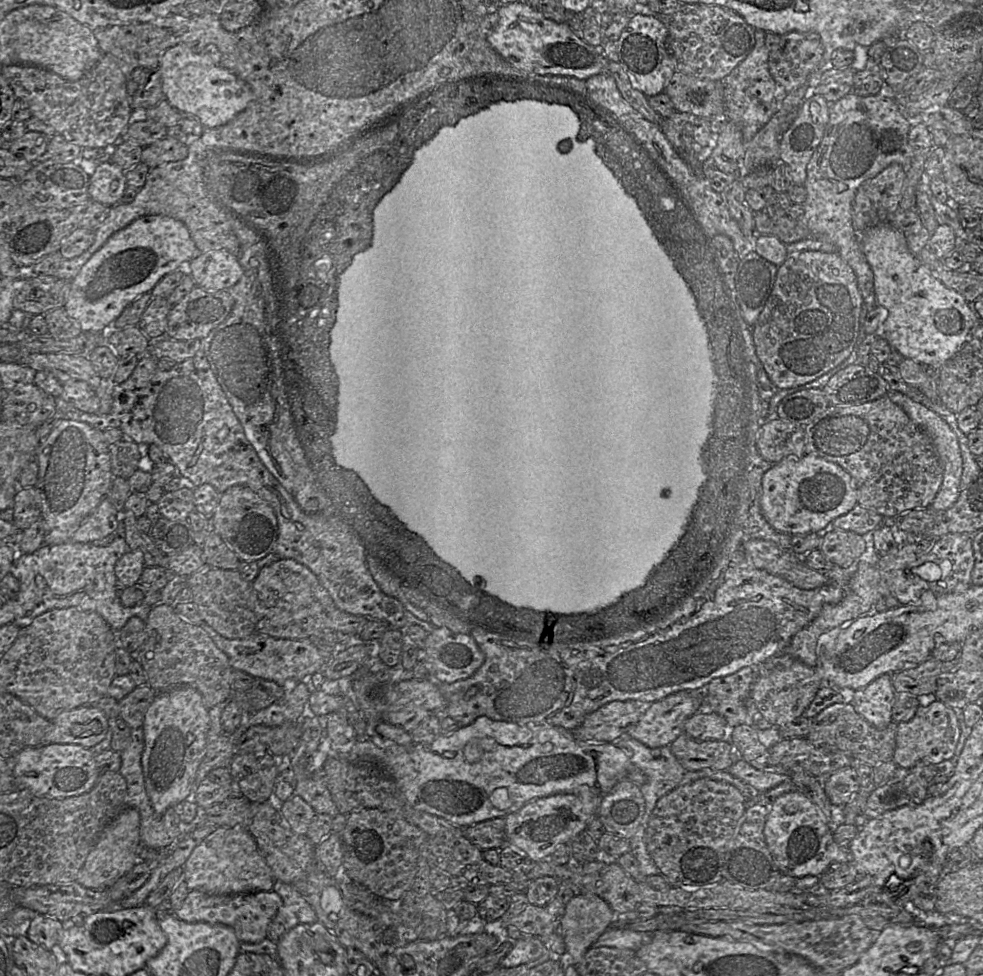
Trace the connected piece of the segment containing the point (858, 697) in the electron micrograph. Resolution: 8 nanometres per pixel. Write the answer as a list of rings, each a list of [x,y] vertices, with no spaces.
[[[884,674],[866,687],[849,693],[849,702],[869,724],[884,729],[892,722],[895,694],[891,674]]]

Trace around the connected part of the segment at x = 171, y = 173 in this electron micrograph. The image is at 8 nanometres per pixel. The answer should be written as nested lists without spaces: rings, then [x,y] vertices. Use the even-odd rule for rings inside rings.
[[[202,135],[191,139],[187,145],[188,154],[185,159],[163,163],[151,168],[144,186],[138,190],[134,200],[130,203],[118,203],[110,207],[107,218],[94,230],[93,244],[81,255],[72,259],[63,259],[54,276],[71,281],[110,236],[136,219],[150,215],[164,215],[182,222],[188,229],[199,253],[225,249],[238,257],[240,246],[231,228],[231,217],[219,207],[209,193],[204,181],[204,159],[207,153],[222,150],[208,149],[204,144],[210,143]]]

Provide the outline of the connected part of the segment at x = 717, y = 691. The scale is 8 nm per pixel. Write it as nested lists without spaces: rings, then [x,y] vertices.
[[[746,666],[733,674],[712,679],[703,689],[703,702],[698,711],[721,715],[731,728],[744,723],[753,725],[754,715],[758,712],[752,702],[751,687],[758,678],[758,667]]]

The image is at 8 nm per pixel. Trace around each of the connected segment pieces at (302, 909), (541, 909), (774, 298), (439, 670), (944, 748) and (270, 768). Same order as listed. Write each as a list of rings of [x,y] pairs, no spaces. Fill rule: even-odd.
[[[276,880],[272,891],[282,898],[283,905],[278,913],[282,913],[287,931],[299,924],[318,922],[313,907],[292,885]]]
[[[555,898],[544,906],[529,904],[519,915],[506,919],[505,928],[513,926],[523,935],[544,937],[559,932],[566,905],[559,898]]]
[[[837,252],[790,253],[778,267],[772,292],[753,330],[756,354],[772,383],[779,390],[800,386],[816,380],[847,359],[858,337],[862,303],[856,274]]]
[[[433,628],[428,633],[421,658],[429,665],[432,679],[445,684],[469,678],[485,660],[484,654],[470,635],[455,634],[447,628]]]
[[[929,698],[922,702],[910,721],[897,724],[896,748],[892,760],[902,768],[910,768],[919,763],[942,764],[954,756],[960,734],[957,711],[935,698]]]
[[[255,753],[235,755],[230,765],[232,797],[243,796],[252,804],[267,802],[274,794],[278,757],[265,754],[258,758]]]

